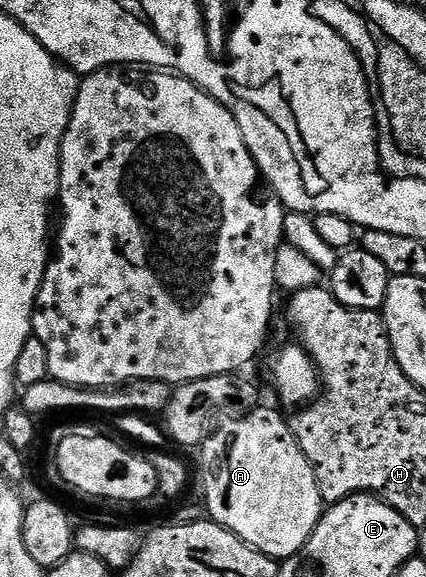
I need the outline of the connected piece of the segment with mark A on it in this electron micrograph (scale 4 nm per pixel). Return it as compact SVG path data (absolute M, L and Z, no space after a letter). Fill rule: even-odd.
M258 408L242 418L225 420L222 423L199 447L201 482L205 485L208 517L268 558L284 560L291 557L303 548L303 544L307 544L323 513L319 484L307 456L303 456L288 421L284 417L281 419L273 410Z

